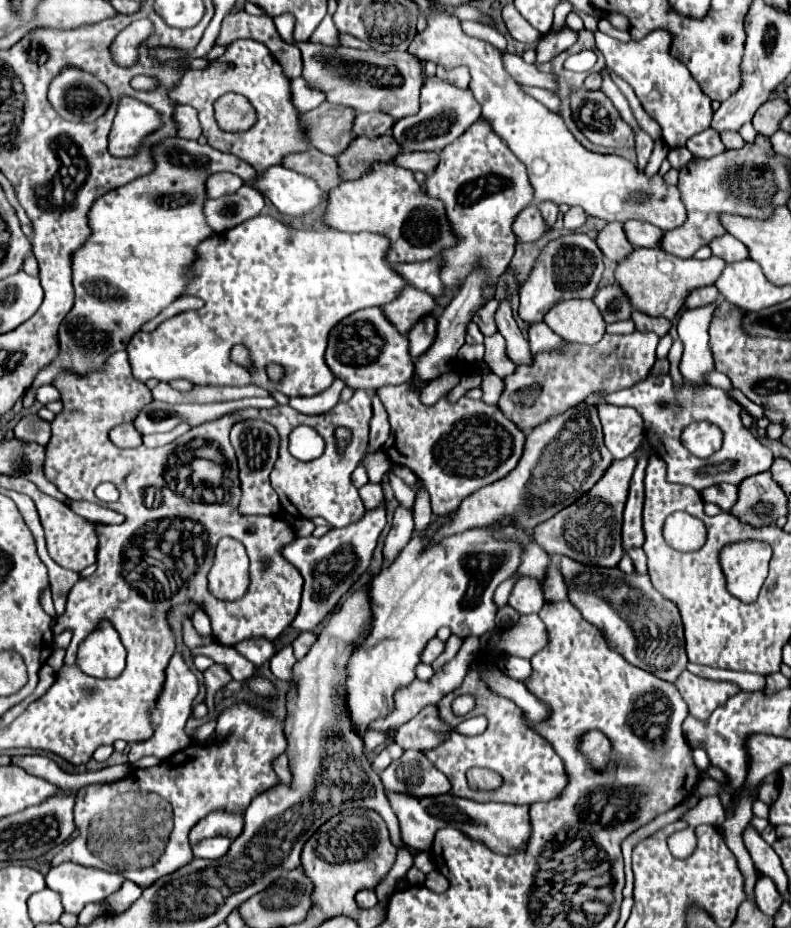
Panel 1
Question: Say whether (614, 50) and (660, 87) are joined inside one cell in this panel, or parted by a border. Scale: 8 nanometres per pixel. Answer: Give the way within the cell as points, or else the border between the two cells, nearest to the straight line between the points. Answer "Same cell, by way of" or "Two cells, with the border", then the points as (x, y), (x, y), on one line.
Same cell, by way of (659, 75)

